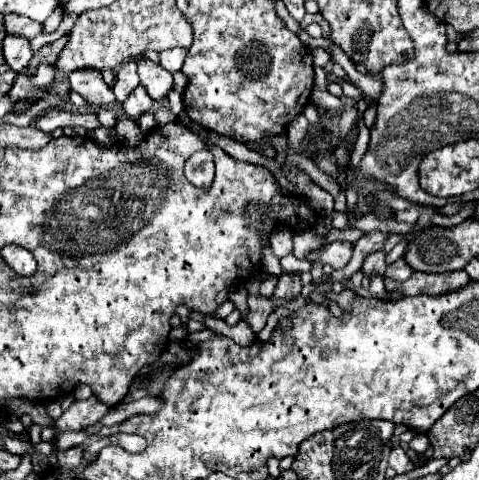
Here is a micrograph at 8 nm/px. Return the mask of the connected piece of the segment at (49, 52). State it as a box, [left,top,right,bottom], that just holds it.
[27,36,67,74]

